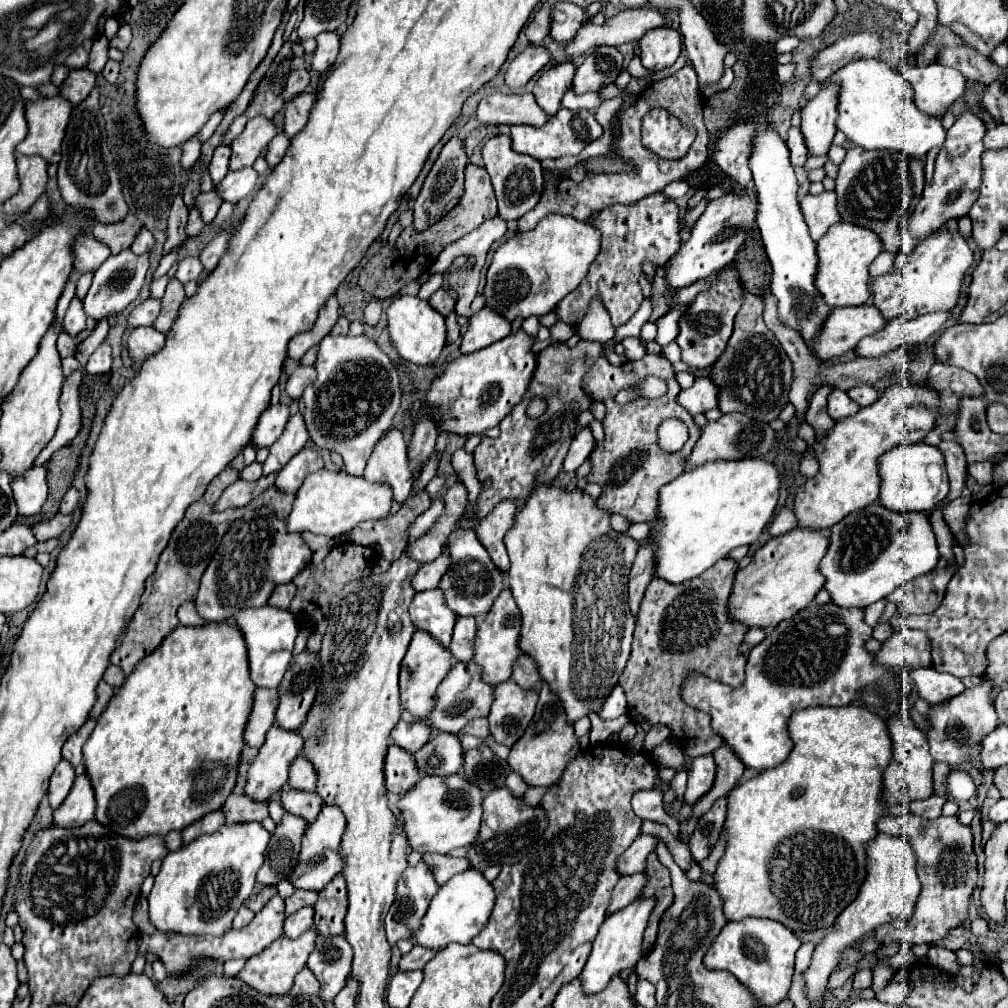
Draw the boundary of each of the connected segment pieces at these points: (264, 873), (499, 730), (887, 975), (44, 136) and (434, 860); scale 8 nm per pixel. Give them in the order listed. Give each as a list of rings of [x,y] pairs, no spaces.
[[[284,813],[282,821],[276,825],[272,833],[266,861],[258,871],[258,883],[276,885],[282,879],[288,879],[288,871],[296,863],[296,853],[300,851],[300,837],[304,835],[306,821],[298,815]]]
[[[512,679],[494,687],[494,703],[488,713],[490,733],[496,743],[512,747],[532,721],[538,695],[520,689]]]
[[[880,963],[878,967],[874,967],[872,969],[872,973],[874,973],[874,983],[872,983],[872,989],[874,989],[874,993],[878,995],[886,985],[888,985],[888,981],[892,979],[892,975],[894,975],[894,969],[890,967],[890,965],[886,965],[886,963]]]
[[[62,97],[28,101],[24,115],[28,123],[28,135],[16,145],[20,155],[40,155],[48,163],[60,161],[60,141],[68,125],[72,105]]]
[[[428,853],[428,855],[422,857],[422,861],[430,867],[430,871],[434,875],[434,881],[438,885],[444,885],[450,877],[468,869],[468,861],[454,859],[450,855],[440,855],[440,853]]]

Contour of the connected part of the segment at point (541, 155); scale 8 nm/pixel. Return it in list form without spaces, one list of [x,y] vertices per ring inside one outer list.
[[[560,109],[556,117],[552,117],[552,121],[548,121],[548,125],[544,125],[542,129],[536,129],[532,125],[512,125],[512,147],[516,153],[524,153],[530,155],[538,161],[550,157],[550,159],[558,159],[564,155],[580,155],[580,151],[594,139],[598,139],[602,135],[602,125],[594,119],[594,115],[586,109],[578,109],[578,111],[570,111],[570,109]]]

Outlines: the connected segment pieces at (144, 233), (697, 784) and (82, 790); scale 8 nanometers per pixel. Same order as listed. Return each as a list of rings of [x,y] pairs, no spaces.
[[[140,229],[138,231],[138,235],[136,235],[136,241],[132,243],[132,251],[136,253],[136,255],[140,255],[140,253],[148,253],[150,249],[152,249],[152,241],[154,241],[154,237],[152,237],[152,233],[148,233],[148,229]]]
[[[712,755],[690,759],[688,761],[688,785],[686,785],[684,801],[688,805],[696,803],[712,787],[714,775],[716,775],[716,765],[714,765]]]
[[[86,775],[76,777],[72,791],[68,793],[66,801],[54,811],[52,825],[56,827],[80,827],[94,819],[96,799],[92,793],[92,785],[88,783]]]

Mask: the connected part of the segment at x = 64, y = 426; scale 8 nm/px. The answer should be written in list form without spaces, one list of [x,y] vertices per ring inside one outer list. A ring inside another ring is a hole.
[[[74,371],[62,387],[62,395],[60,395],[60,411],[62,417],[58,421],[58,429],[56,435],[52,437],[52,441],[42,449],[42,453],[36,457],[34,465],[44,465],[48,463],[48,459],[54,455],[54,451],[58,451],[60,447],[68,445],[76,433],[80,431],[80,405],[78,405],[78,387],[80,387],[80,379],[82,373]]]

